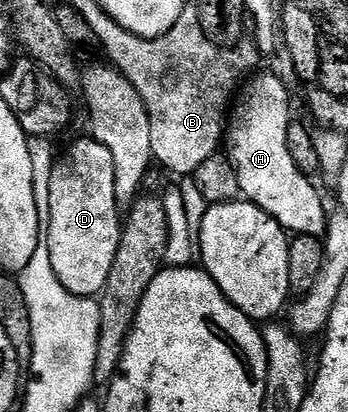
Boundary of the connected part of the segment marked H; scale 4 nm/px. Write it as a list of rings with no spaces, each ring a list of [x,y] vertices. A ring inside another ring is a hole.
[[[259,72],[251,76],[241,88],[231,110],[224,135],[226,156],[236,169],[240,181],[241,194],[251,204],[260,207],[270,217],[280,223],[289,234],[305,237],[323,238],[328,230],[328,209],[314,187],[315,182],[303,175],[295,167],[292,155],[288,152],[287,131],[292,120],[290,114],[289,86],[279,79],[276,73]]]

